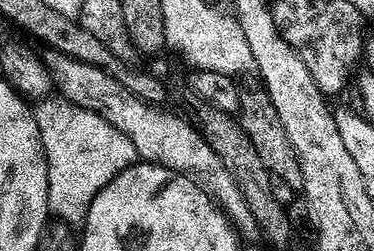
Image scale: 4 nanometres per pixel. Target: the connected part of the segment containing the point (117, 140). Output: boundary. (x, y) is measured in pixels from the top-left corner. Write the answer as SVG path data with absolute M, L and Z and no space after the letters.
M79 107L79 139L41 139L47 165L50 212L70 225L84 224L94 197L106 190L110 186L108 183L116 175L118 178L135 159L131 141L119 133L119 129L112 127L111 133L105 135L105 126L101 137L89 135L89 127L85 127L85 115L89 110L89 107Z

